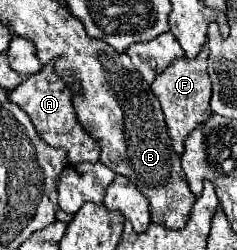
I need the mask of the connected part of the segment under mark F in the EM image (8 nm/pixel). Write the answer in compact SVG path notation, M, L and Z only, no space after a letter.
M205 46L205 50L201 50L201 54L195 60L189 58L181 58L177 62L173 62L173 66L169 66L163 74L159 74L151 86L153 94L159 98L163 114L165 114L165 124L167 124L167 132L173 144L173 150L181 156L183 154L183 142L185 138L205 120L211 118L213 110L209 106L209 98L211 98L211 80L207 76L207 54L209 48Z

